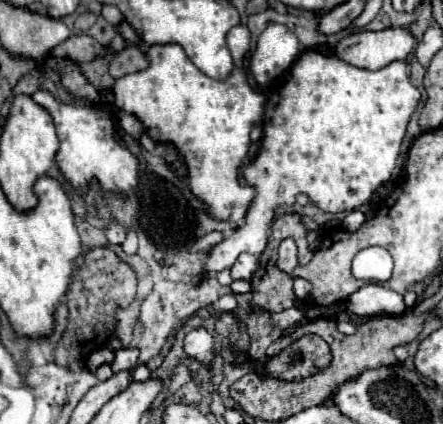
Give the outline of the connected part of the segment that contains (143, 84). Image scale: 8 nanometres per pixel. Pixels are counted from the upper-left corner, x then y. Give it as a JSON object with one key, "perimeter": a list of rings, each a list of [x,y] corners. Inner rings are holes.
{"perimeter":[[[241,24],[227,32],[227,46],[235,60],[235,70],[227,80],[205,76],[179,44],[161,44],[145,52],[149,60],[147,70],[127,74],[113,86],[115,106],[135,116],[155,142],[175,144],[189,166],[189,188],[211,208],[215,218],[229,220],[237,226],[245,220],[257,192],[253,186],[241,186],[237,182],[237,170],[251,144],[251,126],[263,118],[265,110],[265,96],[251,90],[243,70],[249,38],[249,30]]]}

